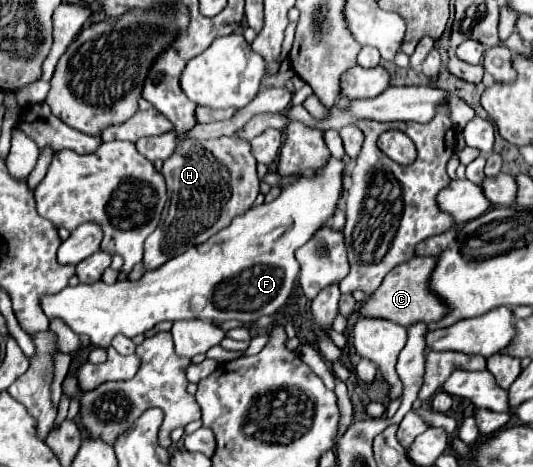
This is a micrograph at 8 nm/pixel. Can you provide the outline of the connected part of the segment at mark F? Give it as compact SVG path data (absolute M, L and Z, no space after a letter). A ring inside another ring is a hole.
M333 156L328 164L316 170L312 176L304 176L298 182L282 188L282 194L274 202L264 202L260 206L252 206L246 214L236 216L230 228L220 230L202 246L194 246L184 254L168 260L158 270L146 270L140 280L118 280L114 284L104 284L101 280L94 284L78 284L67 286L58 294L46 294L40 298L40 306L44 314L52 318L60 318L70 326L72 332L80 336L88 336L90 346L108 348L116 334L124 334L134 338L136 334L144 334L152 326L162 320L184 320L184 318L200 318L200 320L242 320L252 322L260 316L272 316L280 310L298 278L298 262L294 252L304 246L314 230L320 224L328 222L336 210L342 190L342 170L344 164Z

